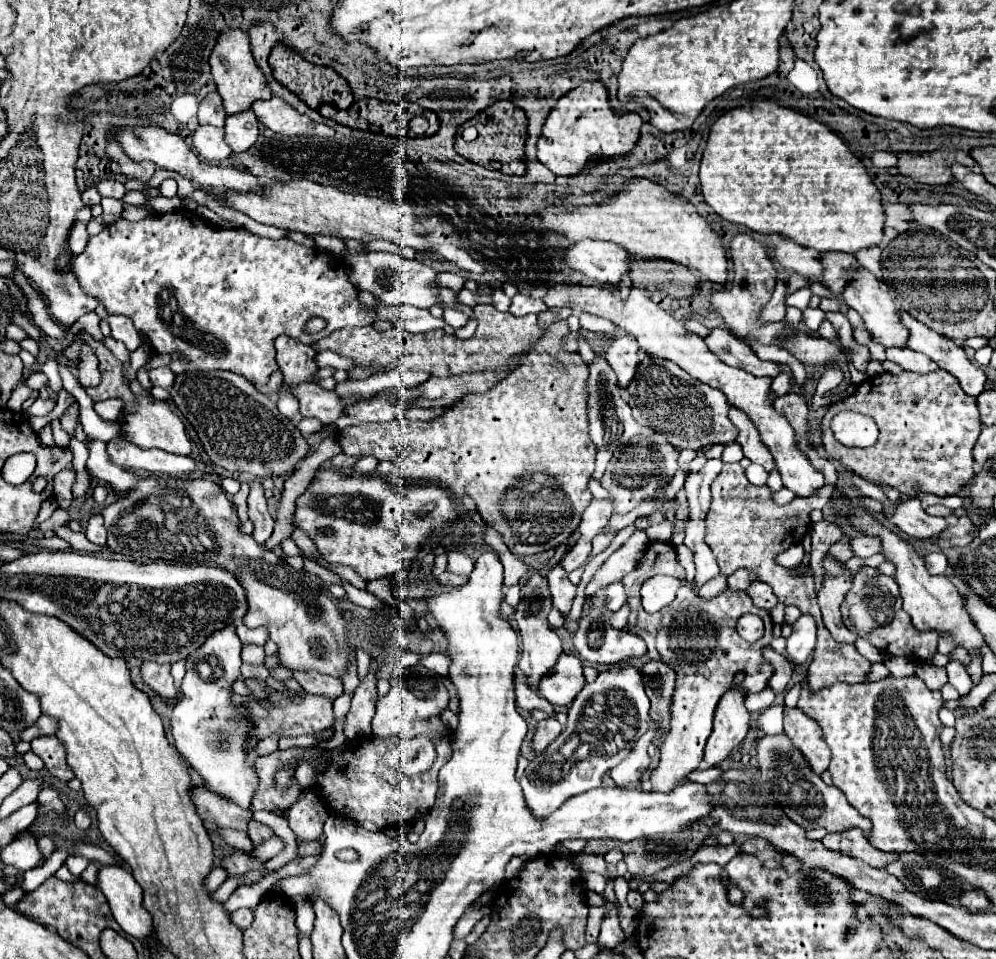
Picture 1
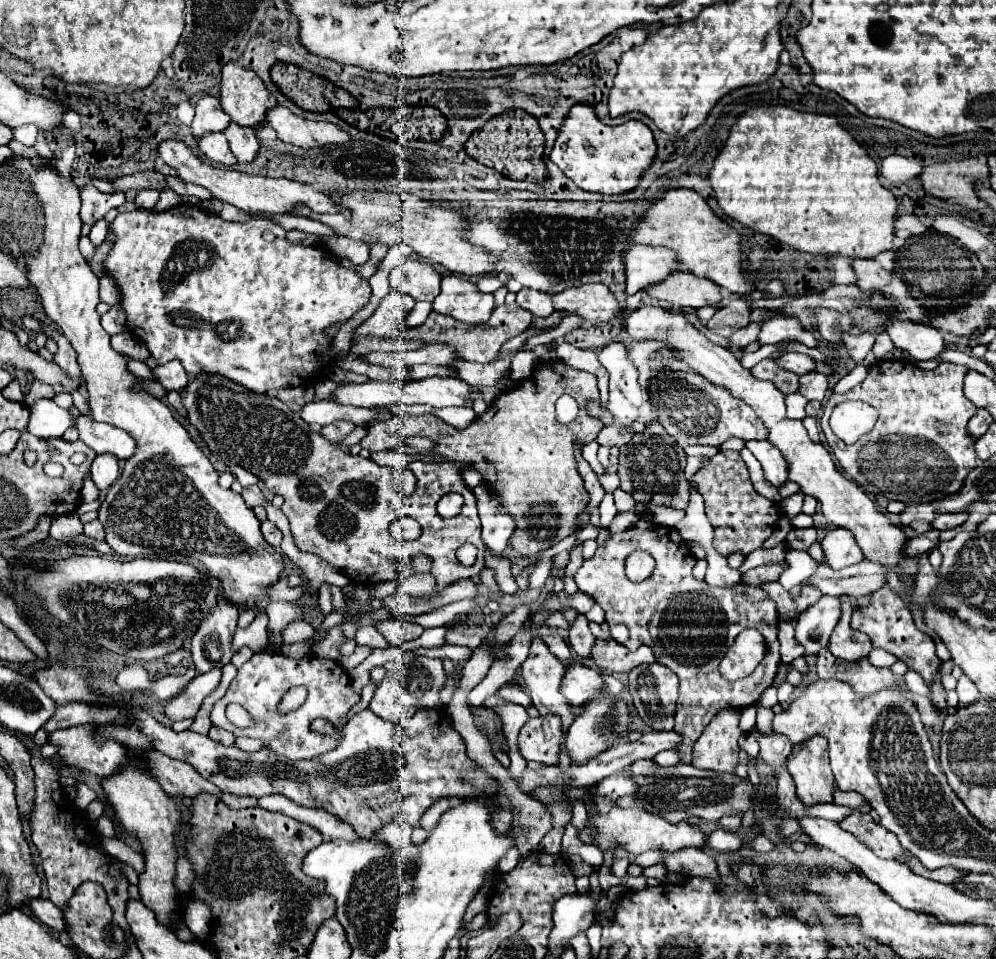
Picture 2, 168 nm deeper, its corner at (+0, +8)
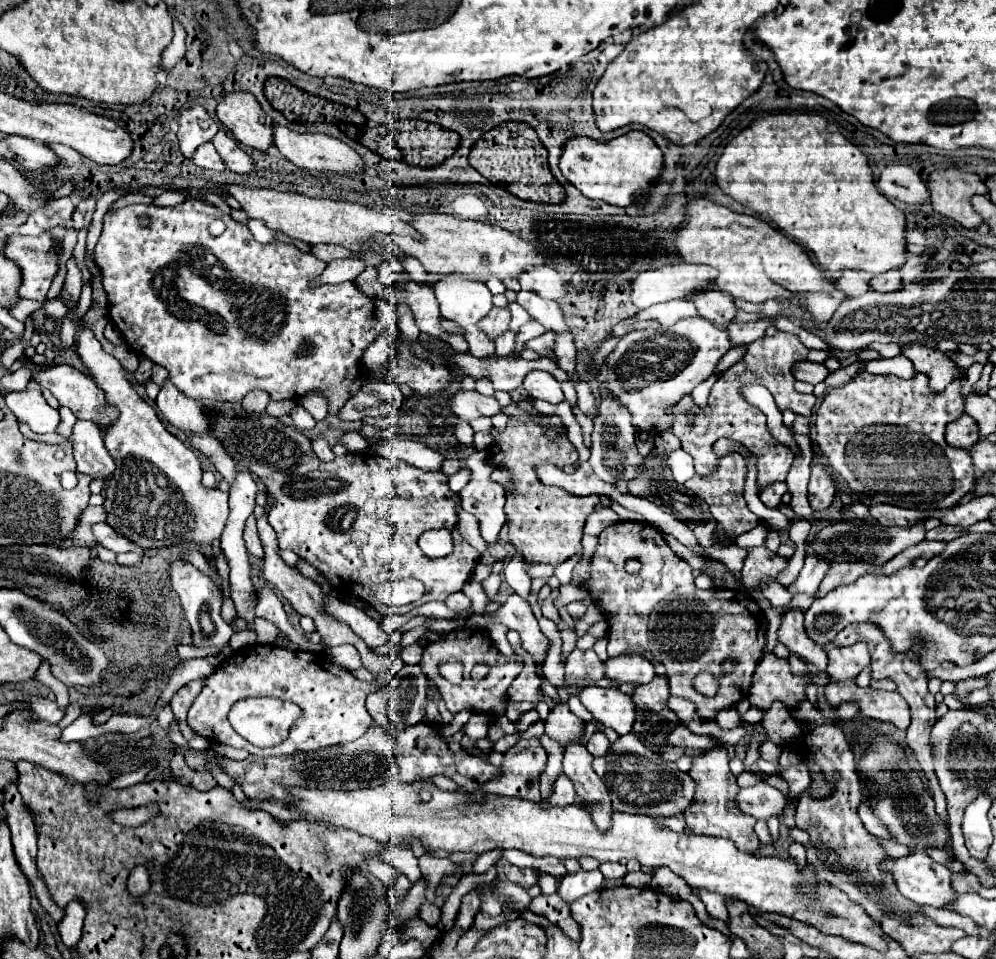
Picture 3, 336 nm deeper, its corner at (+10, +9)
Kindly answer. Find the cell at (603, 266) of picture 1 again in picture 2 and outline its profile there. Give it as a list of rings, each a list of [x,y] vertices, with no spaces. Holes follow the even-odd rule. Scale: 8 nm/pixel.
[[[626,243],[626,249],[622,251],[622,263],[626,275],[626,295],[634,295],[652,283],[662,281],[670,271],[682,269],[670,249],[642,243]]]

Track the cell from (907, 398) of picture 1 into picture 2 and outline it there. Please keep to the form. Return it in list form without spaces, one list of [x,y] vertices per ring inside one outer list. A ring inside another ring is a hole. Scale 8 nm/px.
[[[890,359],[890,361],[880,361],[880,363],[872,365],[868,371],[868,377],[860,385],[856,385],[852,391],[844,393],[844,395],[832,395],[828,399],[828,403],[824,405],[824,411],[822,411],[824,415],[820,419],[820,425],[822,425],[822,431],[826,435],[826,441],[832,449],[832,453],[838,459],[838,463],[842,465],[842,469],[866,493],[884,495],[888,499],[896,499],[896,501],[904,501],[904,503],[914,503],[914,501],[926,503],[926,501],[934,501],[938,497],[958,491],[958,487],[962,487],[962,479],[966,479],[966,475],[976,467],[974,437],[970,437],[970,433],[966,429],[970,417],[976,411],[976,405],[970,403],[970,399],[966,399],[962,393],[964,375],[966,375],[964,365],[940,363],[936,369],[924,371],[910,361]],[[844,399],[868,401],[880,413],[878,425],[872,429],[872,433],[868,433],[864,439],[860,439],[854,445],[844,445],[828,427],[832,407]]]

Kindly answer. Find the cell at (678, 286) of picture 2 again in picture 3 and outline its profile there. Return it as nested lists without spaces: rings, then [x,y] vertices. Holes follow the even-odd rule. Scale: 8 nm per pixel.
[[[710,290],[708,294],[700,294],[700,298],[692,300],[696,304],[698,316],[710,320],[712,324],[726,324],[736,318],[736,304],[730,296],[724,296],[718,290]]]

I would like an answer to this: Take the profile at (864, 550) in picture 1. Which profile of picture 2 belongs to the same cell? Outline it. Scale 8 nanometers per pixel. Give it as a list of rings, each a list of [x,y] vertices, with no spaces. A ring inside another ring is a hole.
[[[832,529],[820,543],[826,555],[826,563],[832,569],[842,569],[864,559],[854,535],[846,529]]]

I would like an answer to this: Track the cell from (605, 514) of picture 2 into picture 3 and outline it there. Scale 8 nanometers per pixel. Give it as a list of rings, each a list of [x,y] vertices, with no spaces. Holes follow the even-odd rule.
[[[577,554],[566,562],[555,567],[554,575],[559,579],[562,585],[569,584],[572,578],[572,571],[576,564],[583,558],[581,554]]]

